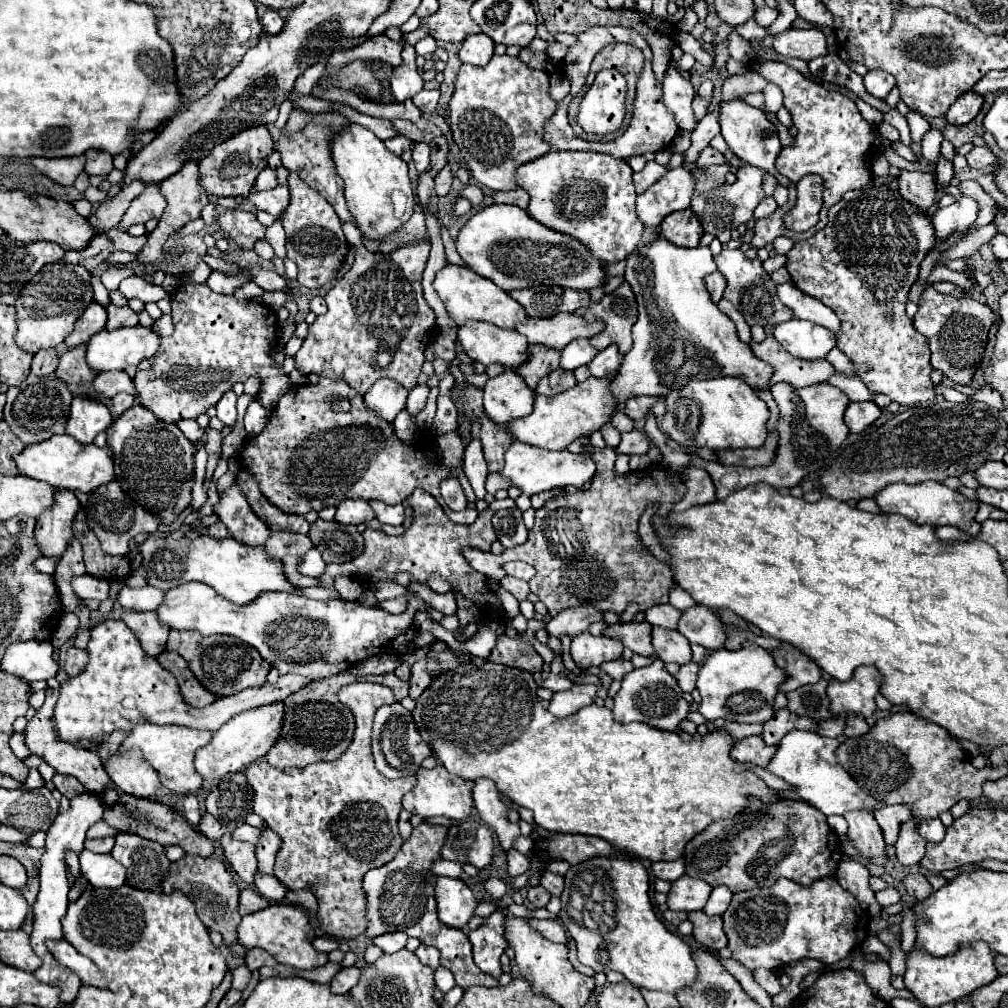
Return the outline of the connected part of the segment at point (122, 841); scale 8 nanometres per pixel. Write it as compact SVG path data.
M120 833L110 855L126 867L126 883L130 887L156 893L162 891L162 879L170 873L170 861L160 843Z

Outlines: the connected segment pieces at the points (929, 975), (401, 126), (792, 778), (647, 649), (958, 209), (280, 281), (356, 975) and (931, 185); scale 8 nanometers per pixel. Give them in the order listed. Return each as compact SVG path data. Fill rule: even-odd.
M974 943L960 947L958 953L946 957L932 957L926 955L922 949L914 949L906 961L904 983L912 991L912 995L924 1003L926 1007L940 1007L944 1003L954 1003L968 997L972 991L992 983L998 977L992 951L986 943Z
M392 119L392 125L394 125L394 129L396 129L400 135L410 137L414 143L418 143L418 141L424 139L424 137L422 137L422 131L418 131L416 125L410 123L410 121L404 121L404 119Z
M790 731L790 735L784 735L782 743L778 745L778 751L766 765L766 771L774 773L776 777L792 785L794 793L802 801L816 807L824 815L844 815L846 811L854 811L854 809L868 809L868 811L880 809L882 803L866 795L838 763L836 759L838 745L840 745L838 739L822 737L810 731Z
M617 623L611 625L604 631L604 635L622 641L624 647L630 651L644 655L644 657L654 657L654 647L650 643L650 623Z
M964 193L958 195L952 205L936 211L932 217L932 225L936 231L936 245L942 243L950 233L962 231L968 225L972 225L978 217L978 211L980 211L978 201Z
M262 267L252 269L252 281L258 283L266 291L286 291L286 285L288 285L284 277L280 277L274 271L266 271Z
M354 965L354 967L344 967L334 979L332 979L332 983L330 983L330 987L332 987L332 991L334 993L338 993L338 995L344 995L344 993L348 993L356 983L358 983L358 979L360 979L360 969Z
M902 169L898 175L898 185L900 193L922 211L926 211L936 199L936 183L930 173Z

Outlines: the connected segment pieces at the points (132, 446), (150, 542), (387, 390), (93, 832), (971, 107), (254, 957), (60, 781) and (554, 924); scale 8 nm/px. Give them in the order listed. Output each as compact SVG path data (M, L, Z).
M138 403L130 407L130 411L124 411L124 415L118 417L106 433L108 447L114 453L116 481L122 491L150 515L160 517L164 525L172 525L192 501L196 445L190 443L174 423L160 421Z
M150 535L144 543L138 545L142 557L142 567L148 573L146 583L168 591L188 581L200 581L214 587L222 597L236 605L246 605L254 601L262 591L286 591L296 593L296 587L290 585L282 573L282 563L270 559L264 547L246 547L234 539L212 539L200 535L196 539L170 539L162 535Z
M380 379L374 383L374 387L364 395L364 403L368 411L378 415L380 419L386 419L388 423L394 421L394 417L404 409L408 391L394 383L392 379Z
M98 821L96 825L92 825L86 833L88 839L98 839L98 837L106 837L106 835L114 835L114 829L110 825L106 825L104 821Z
M964 93L950 105L946 121L950 125L966 125L980 113L980 109L982 109L982 97L974 93Z
M248 949L244 959L246 959L246 967L250 971L260 969L262 965L268 965L268 967L276 967L278 965L278 961L274 961L274 957L268 955L268 951L262 951L262 949Z
M56 773L52 781L54 781L56 789L58 789L66 799L74 799L74 797L78 797L78 795L82 795L82 793L90 793L76 777L70 777L70 775Z
M530 919L530 923L532 923L532 927L538 929L546 939L550 939L550 941L554 941L554 943L564 943L564 945L566 945L568 937L566 937L564 927L562 927L558 921L538 921L538 919Z

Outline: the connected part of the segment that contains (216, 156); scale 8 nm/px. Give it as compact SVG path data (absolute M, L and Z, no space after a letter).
M252 127L250 131L240 131L224 143L218 143L218 147L214 147L202 161L198 161L200 185L208 195L214 197L246 197L252 191L258 173L266 167L266 159L272 151L274 141L266 127Z

